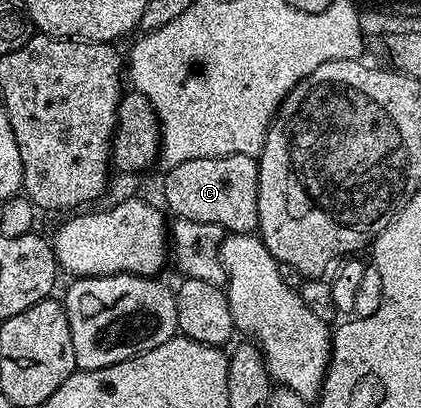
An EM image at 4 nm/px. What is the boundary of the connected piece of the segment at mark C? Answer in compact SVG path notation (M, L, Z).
M215 156L167 169L164 200L181 220L217 224L232 234L252 234L258 222L258 164L250 156Z

